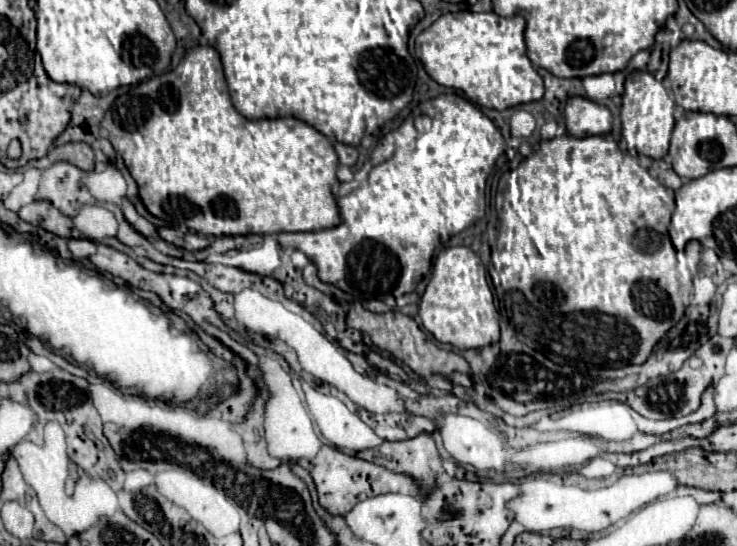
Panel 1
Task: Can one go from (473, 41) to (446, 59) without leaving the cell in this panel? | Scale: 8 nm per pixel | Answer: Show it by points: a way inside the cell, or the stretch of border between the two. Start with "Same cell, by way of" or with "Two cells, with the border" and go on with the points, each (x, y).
Same cell, by way of (443, 56)

